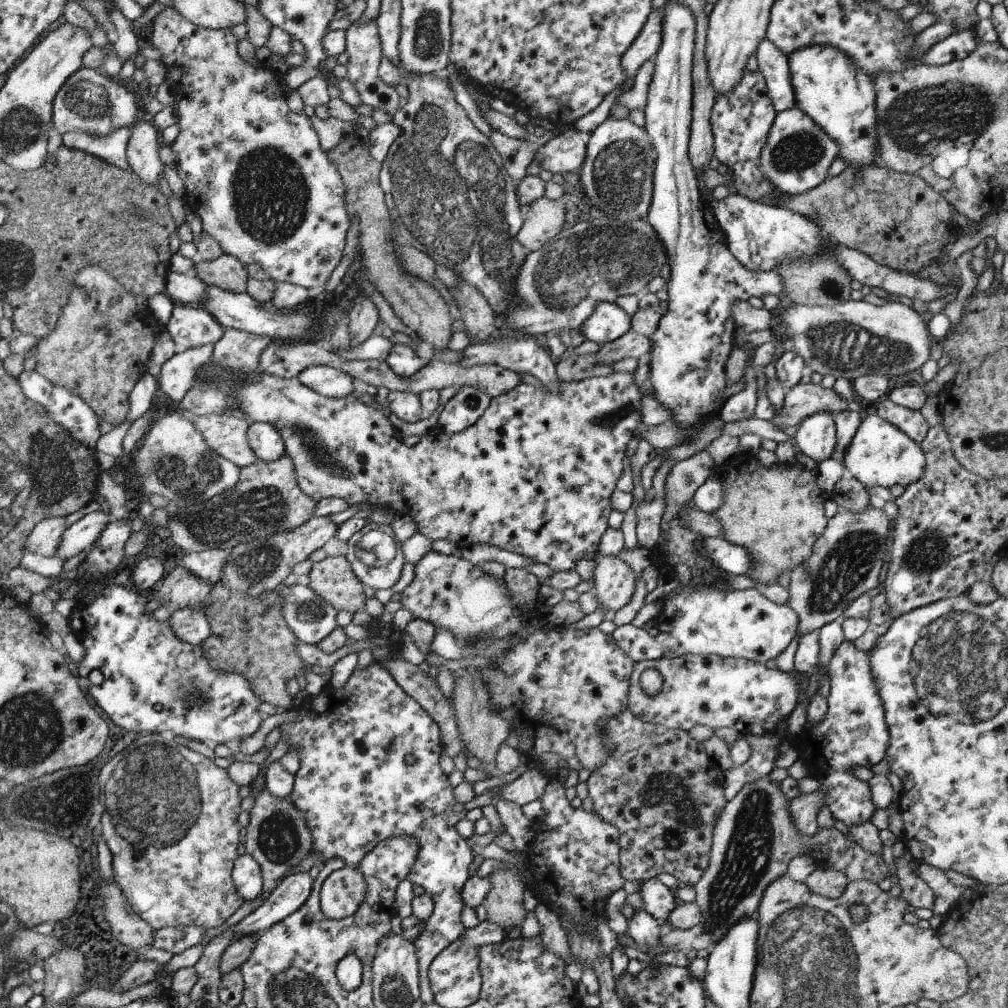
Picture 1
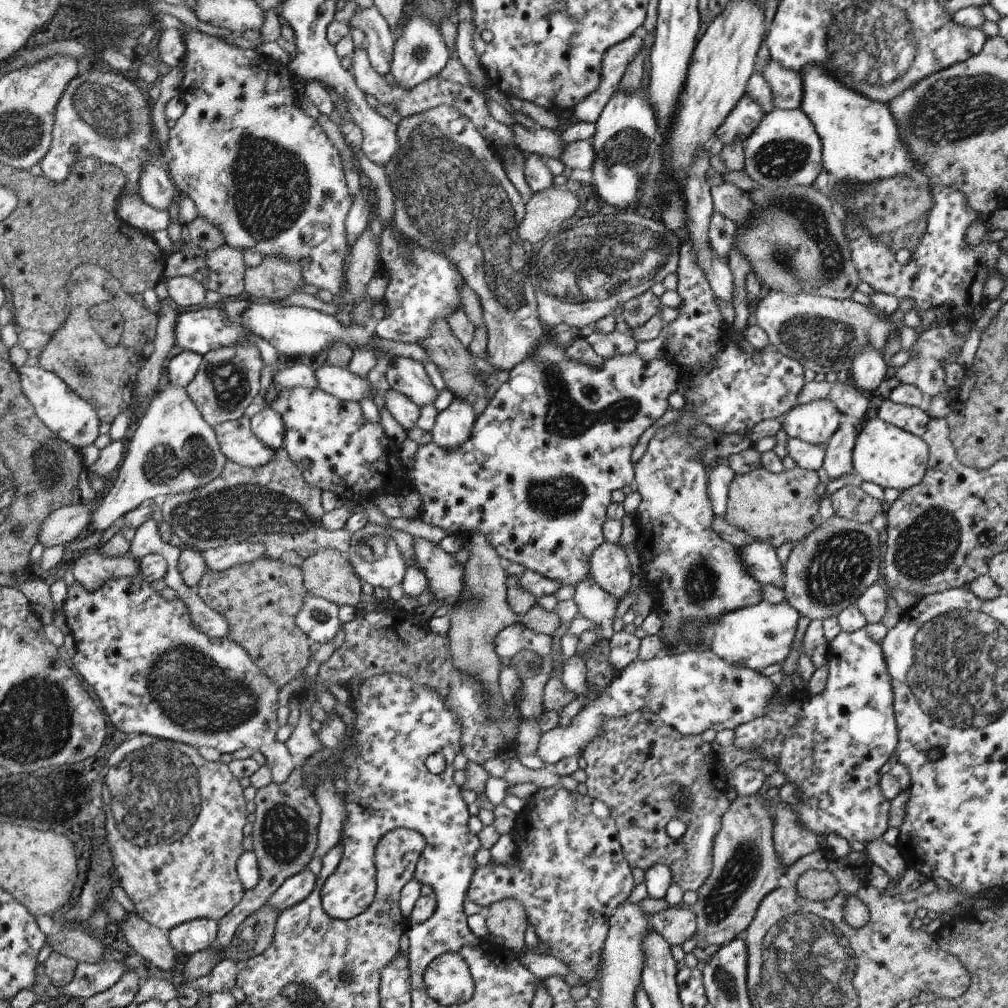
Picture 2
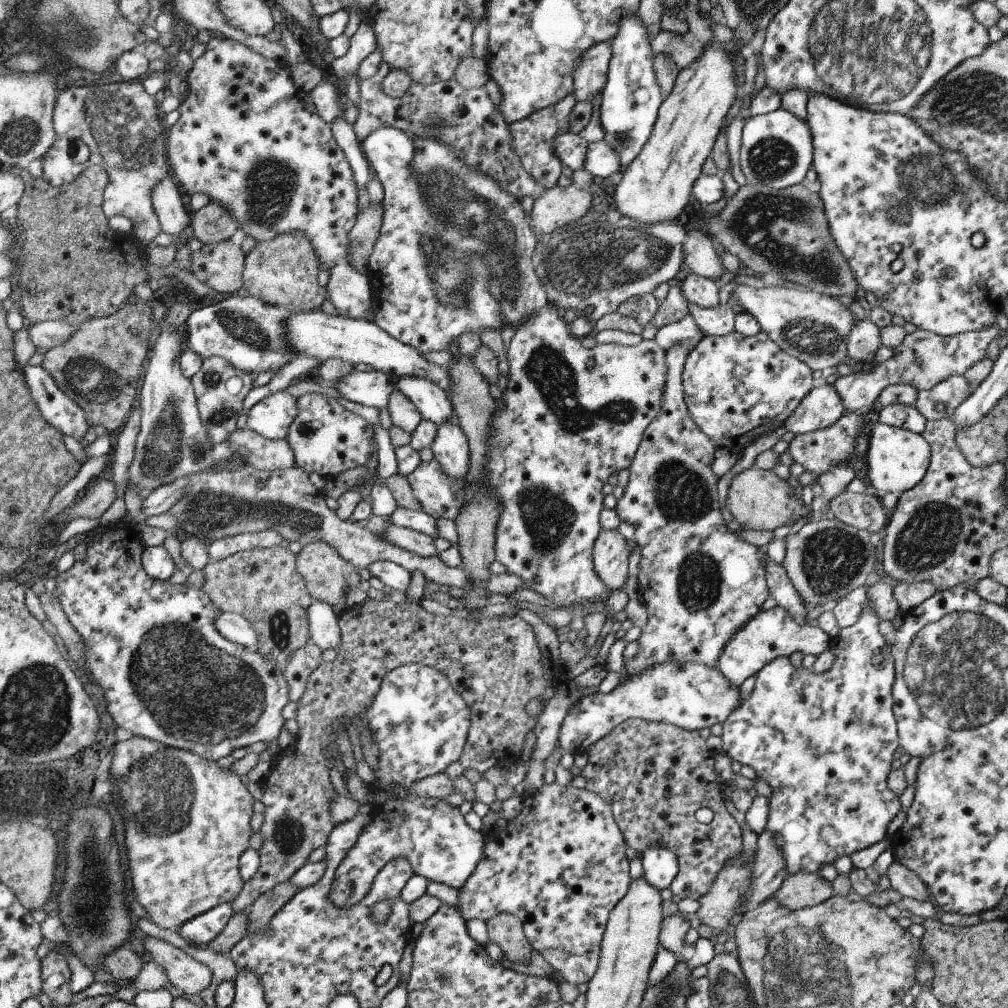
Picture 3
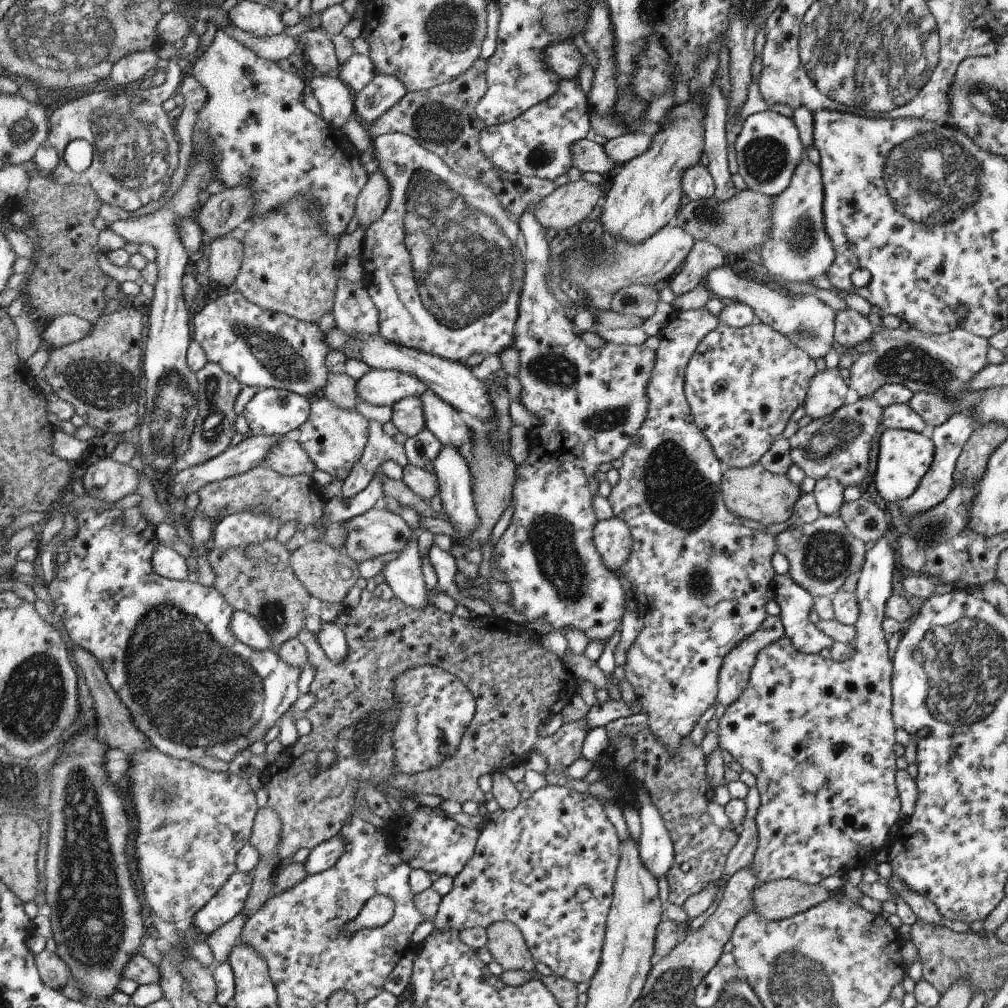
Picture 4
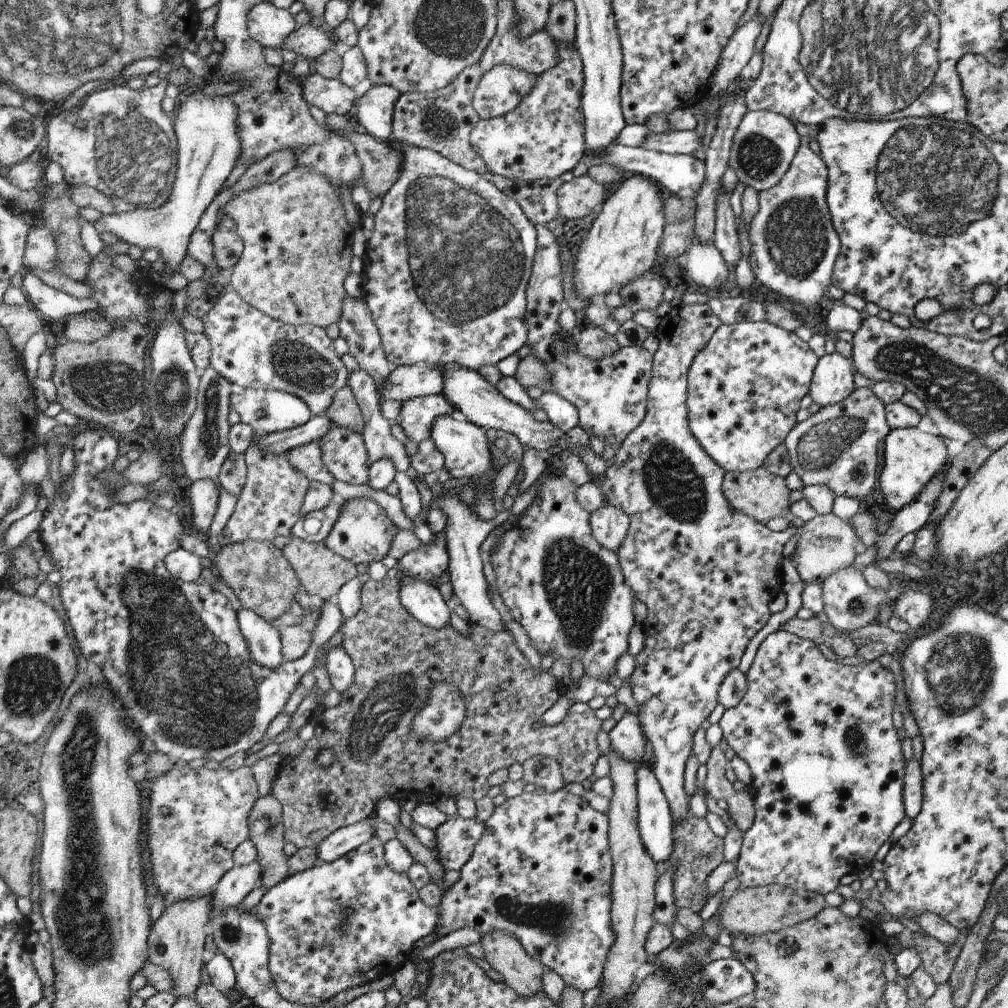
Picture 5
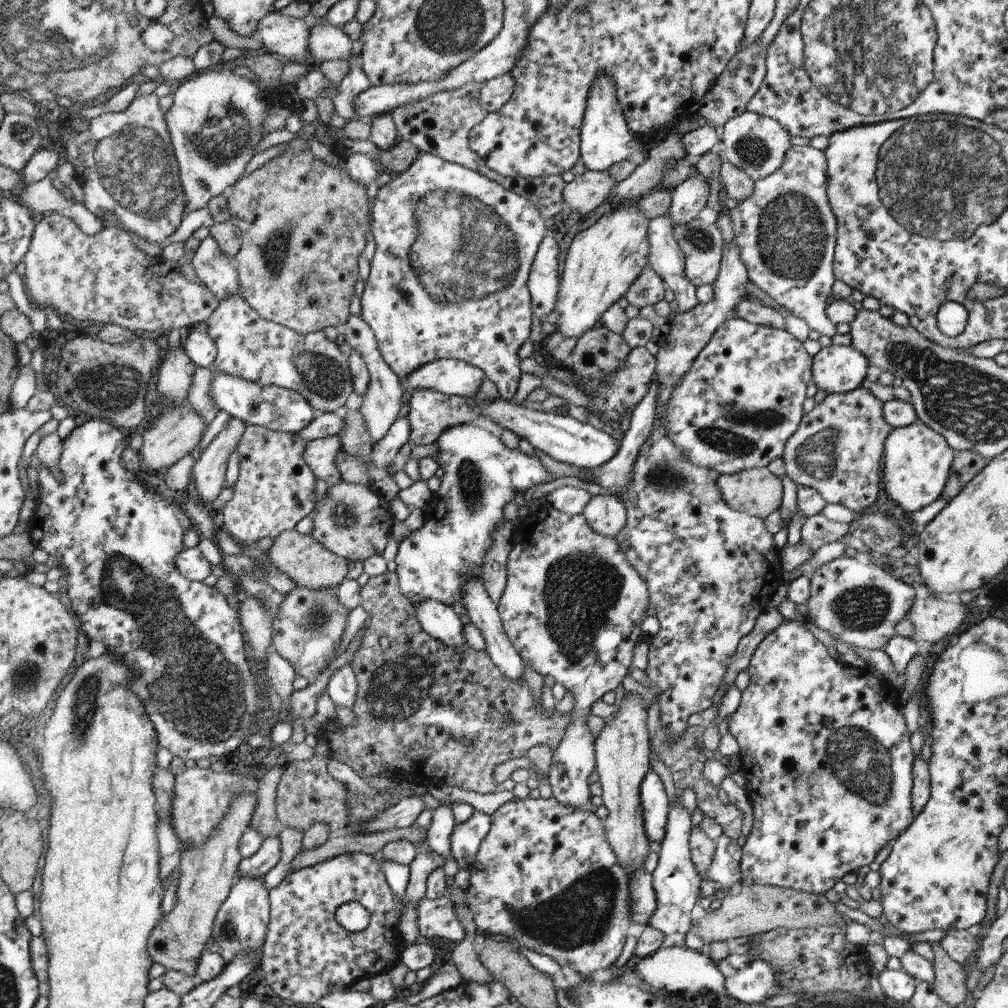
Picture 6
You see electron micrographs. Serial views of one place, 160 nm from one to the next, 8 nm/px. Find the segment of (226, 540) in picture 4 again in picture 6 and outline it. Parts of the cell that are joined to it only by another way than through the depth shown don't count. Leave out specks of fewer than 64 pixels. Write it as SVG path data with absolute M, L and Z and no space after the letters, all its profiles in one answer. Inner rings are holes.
M248 425L239 446L239 476L230 501L222 505L220 529L230 533L243 546L262 538L274 539L282 532L293 530L314 510L316 476L304 457L307 443L295 434L269 430L261 425Z

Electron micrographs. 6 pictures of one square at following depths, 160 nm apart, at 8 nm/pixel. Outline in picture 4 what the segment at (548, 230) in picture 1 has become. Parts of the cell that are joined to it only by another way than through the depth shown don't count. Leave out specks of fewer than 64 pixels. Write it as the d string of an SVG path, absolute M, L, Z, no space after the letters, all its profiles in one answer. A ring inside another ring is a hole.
M584 179L569 181L556 187L533 210L538 222L546 230L570 228L588 218L601 204L602 194L598 185L594 186Z

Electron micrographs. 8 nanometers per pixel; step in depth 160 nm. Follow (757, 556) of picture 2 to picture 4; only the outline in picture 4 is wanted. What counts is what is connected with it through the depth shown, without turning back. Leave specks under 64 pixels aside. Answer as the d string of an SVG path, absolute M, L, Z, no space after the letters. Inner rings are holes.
M787 573L775 574L771 582L774 600L781 608L785 636L792 646L807 655L818 654L826 641L823 632L808 619L814 606L814 597L792 580Z

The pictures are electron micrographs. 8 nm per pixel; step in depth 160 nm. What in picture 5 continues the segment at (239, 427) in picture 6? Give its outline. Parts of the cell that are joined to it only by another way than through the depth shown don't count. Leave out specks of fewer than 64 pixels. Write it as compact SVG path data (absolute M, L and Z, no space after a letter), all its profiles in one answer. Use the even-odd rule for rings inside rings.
M212 478L196 480L189 490L192 503L192 522L206 539L209 539L210 525L214 518L220 496L220 487Z

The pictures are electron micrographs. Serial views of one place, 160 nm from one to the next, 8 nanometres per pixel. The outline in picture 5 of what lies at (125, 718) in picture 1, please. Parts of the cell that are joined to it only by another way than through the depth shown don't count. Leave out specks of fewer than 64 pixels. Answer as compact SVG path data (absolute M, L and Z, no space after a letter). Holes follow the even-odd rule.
M86 430L76 436L70 438L74 446L74 460L76 468L72 474L61 478L61 486L64 495L59 496L59 491L56 490L54 499L49 503L48 508L43 512L44 520L40 522L38 532L40 539L44 543L46 553L54 564L56 571L60 573L60 598L64 605L64 610L68 616L68 624L72 628L73 636L76 636L78 648L82 651L85 660L91 663L94 669L102 676L110 686L112 692L117 697L120 707L136 728L144 732L152 742L156 745L156 749L167 757L171 762L175 760L184 761L184 764L196 759L206 759L206 761L216 760L220 763L226 758L234 756L236 752L246 752L254 744L260 742L266 736L270 729L270 725L275 721L276 716L282 712L282 708L286 706L290 694L294 692L294 688L298 686L300 678L306 674L311 668L314 669L314 663L317 660L317 654L320 646L316 642L311 642L312 648L308 648L307 655L294 661L284 661L278 668L266 668L252 662L250 654L248 654L248 644L244 640L244 636L240 634L239 622L236 622L236 612L230 608L230 602L226 596L220 596L220 592L212 590L212 587L207 583L196 584L180 581L168 572L167 565L164 564L167 556L173 551L180 548L179 540L176 540L178 534L183 534L180 520L176 514L172 514L166 508L160 508L153 504L150 499L136 500L130 504L121 504L114 502L116 488L106 486L98 476L100 472L112 470L115 466L116 456L118 456L118 442L104 434L106 430Z

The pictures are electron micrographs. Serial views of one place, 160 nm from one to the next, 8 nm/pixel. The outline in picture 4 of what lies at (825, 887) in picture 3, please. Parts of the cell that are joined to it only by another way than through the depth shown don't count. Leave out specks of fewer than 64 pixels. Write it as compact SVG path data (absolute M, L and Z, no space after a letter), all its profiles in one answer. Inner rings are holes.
M796 879L770 881L755 888L754 911L769 921L782 920L804 912L832 894L820 885L811 885Z

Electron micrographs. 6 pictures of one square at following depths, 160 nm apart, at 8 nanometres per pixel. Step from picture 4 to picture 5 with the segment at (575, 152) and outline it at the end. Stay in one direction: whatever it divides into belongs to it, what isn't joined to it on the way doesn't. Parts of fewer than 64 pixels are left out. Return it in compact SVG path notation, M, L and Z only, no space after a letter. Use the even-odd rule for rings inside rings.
M608 145L601 151L586 150L585 161L592 164L608 164L619 168L624 174L642 175L650 177L656 184L662 187L666 194L676 195L677 197L695 198L700 192L706 180L706 169L702 156L698 154L670 154L659 153L646 150L644 147L629 147L625 145Z

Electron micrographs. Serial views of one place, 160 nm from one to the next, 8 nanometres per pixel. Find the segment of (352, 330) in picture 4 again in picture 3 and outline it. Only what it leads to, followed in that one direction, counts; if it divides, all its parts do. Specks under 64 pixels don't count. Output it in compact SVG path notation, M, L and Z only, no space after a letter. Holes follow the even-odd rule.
M211 38L207 42L204 54L193 62L193 68L186 76L191 92L185 96L178 108L180 118L168 128L167 159L170 164L170 172L177 184L183 188L183 193L192 196L196 192L202 192L210 200L219 202L239 222L239 228L246 235L254 238L257 244L276 239L280 235L286 235L287 232L300 231L315 248L315 253L320 259L320 270L326 270L330 274L327 294L334 304L337 314L355 319L369 319L371 317L367 316L366 312L372 305L372 292L374 291L371 288L370 278L366 274L358 272L347 261L350 232L357 223L356 217L359 212L357 184L354 180L352 166L350 166L344 150L338 146L336 138L334 138L332 123L328 123L320 115L312 114L308 112L308 108L304 108L303 93L300 88L295 87L290 68L292 68L292 64L287 63L284 59L268 59L238 41Z

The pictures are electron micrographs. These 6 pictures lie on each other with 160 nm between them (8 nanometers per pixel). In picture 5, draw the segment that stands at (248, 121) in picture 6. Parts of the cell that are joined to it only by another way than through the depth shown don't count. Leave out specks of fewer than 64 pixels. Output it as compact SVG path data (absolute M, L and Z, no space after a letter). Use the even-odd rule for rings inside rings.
M195 94L182 95L180 107L176 118L172 120L176 143L179 154L176 154L176 173L174 174L174 184L170 190L170 198L157 209L138 208L132 212L104 214L96 222L92 223L99 234L116 234L120 240L129 245L138 246L141 249L156 248L160 252L160 258L164 260L163 275L168 279L174 272L180 271L180 264L187 255L187 248L190 246L191 237L199 224L202 214L210 206L212 200L221 192L225 186L230 173L239 164L240 154L243 151L243 141L240 140L239 109L236 102L228 96L202 96Z

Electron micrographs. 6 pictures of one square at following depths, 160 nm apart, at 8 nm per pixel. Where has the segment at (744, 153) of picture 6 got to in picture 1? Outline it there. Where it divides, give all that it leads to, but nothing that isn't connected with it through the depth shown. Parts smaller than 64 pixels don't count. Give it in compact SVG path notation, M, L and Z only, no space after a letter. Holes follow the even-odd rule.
M797 106L777 113L770 129L766 146L760 153L761 171L784 195L799 195L822 184L828 178L828 169L840 154L840 145L820 125Z

